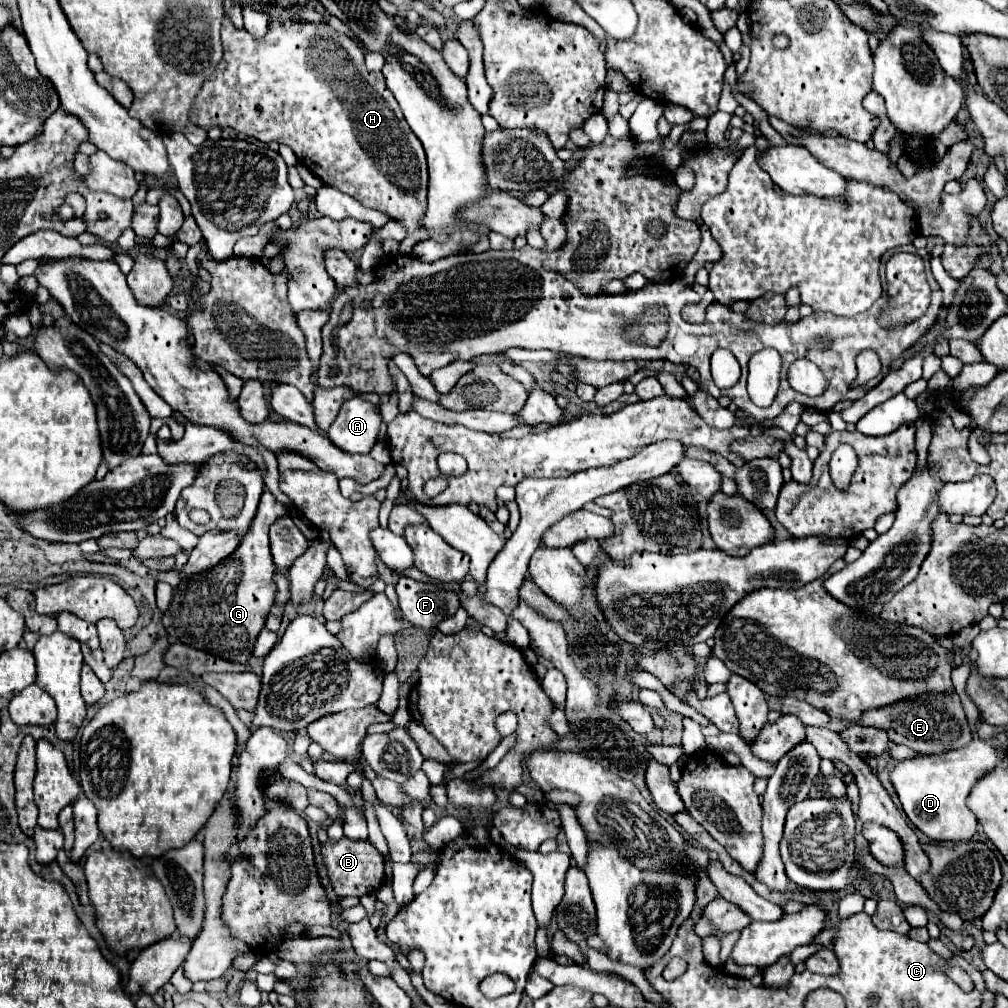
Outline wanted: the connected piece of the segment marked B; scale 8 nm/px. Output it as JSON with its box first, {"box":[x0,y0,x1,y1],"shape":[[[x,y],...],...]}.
{"box":[322,840,384,898],"shape":[[[328,840],[328,844],[322,846],[322,856],[324,864],[328,866],[328,876],[330,884],[334,886],[336,894],[340,898],[344,896],[364,896],[380,888],[384,880],[384,858],[382,854],[370,844],[370,842],[360,842],[360,840]]]}

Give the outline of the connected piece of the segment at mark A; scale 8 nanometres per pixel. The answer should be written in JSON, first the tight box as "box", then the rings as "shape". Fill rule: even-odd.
{"box":[328,398,382,454],"shape":[[[352,398],[342,404],[328,438],[334,446],[348,454],[370,454],[378,440],[382,416],[374,412],[372,404],[362,398]]]}

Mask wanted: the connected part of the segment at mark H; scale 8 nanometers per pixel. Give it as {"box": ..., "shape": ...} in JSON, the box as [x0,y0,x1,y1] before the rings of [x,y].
{"box":[192,18,428,236],"shape":[[[226,18],[222,24],[222,46],[222,62],[196,96],[192,120],[198,126],[204,130],[230,126],[266,144],[272,140],[288,144],[298,160],[326,186],[350,194],[366,208],[388,214],[404,226],[408,236],[424,226],[422,218],[426,214],[428,190],[424,148],[420,140],[414,138],[412,130],[408,130],[408,124],[398,110],[398,102],[386,86],[384,74],[366,70],[364,54],[352,38],[336,32],[324,22],[290,22],[274,18],[266,38],[258,40],[246,30],[236,30]]]}

